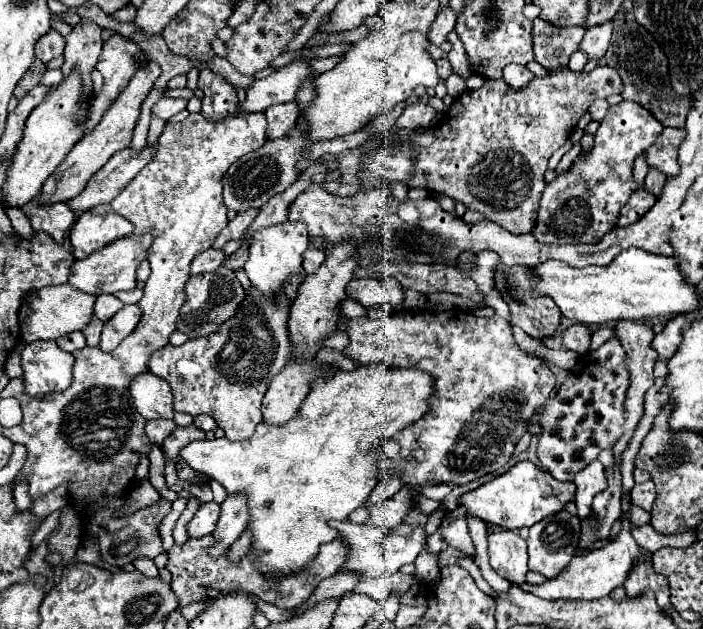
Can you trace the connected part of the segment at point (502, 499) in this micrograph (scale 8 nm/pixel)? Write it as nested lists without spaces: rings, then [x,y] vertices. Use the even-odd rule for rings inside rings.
[[[524,460],[514,464],[508,472],[486,482],[484,486],[462,494],[458,498],[458,506],[462,506],[468,516],[476,516],[486,524],[500,526],[504,530],[520,530],[530,528],[542,518],[560,512],[566,506],[566,502],[574,500],[574,492],[576,492],[574,484],[560,484],[558,480],[552,480],[548,472]]]

